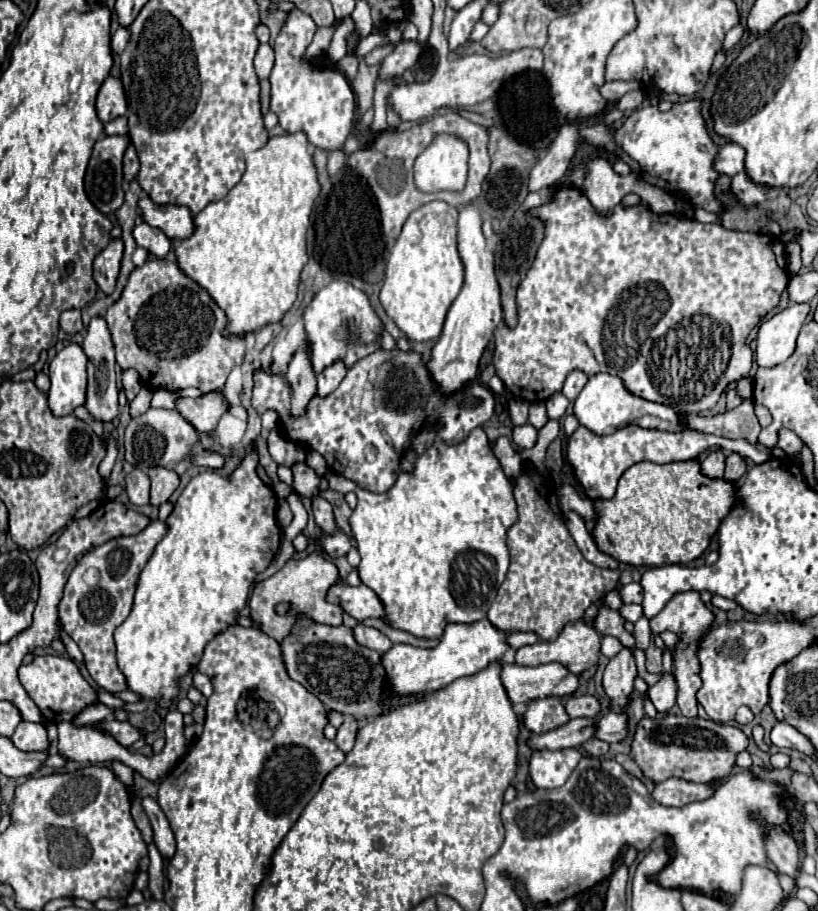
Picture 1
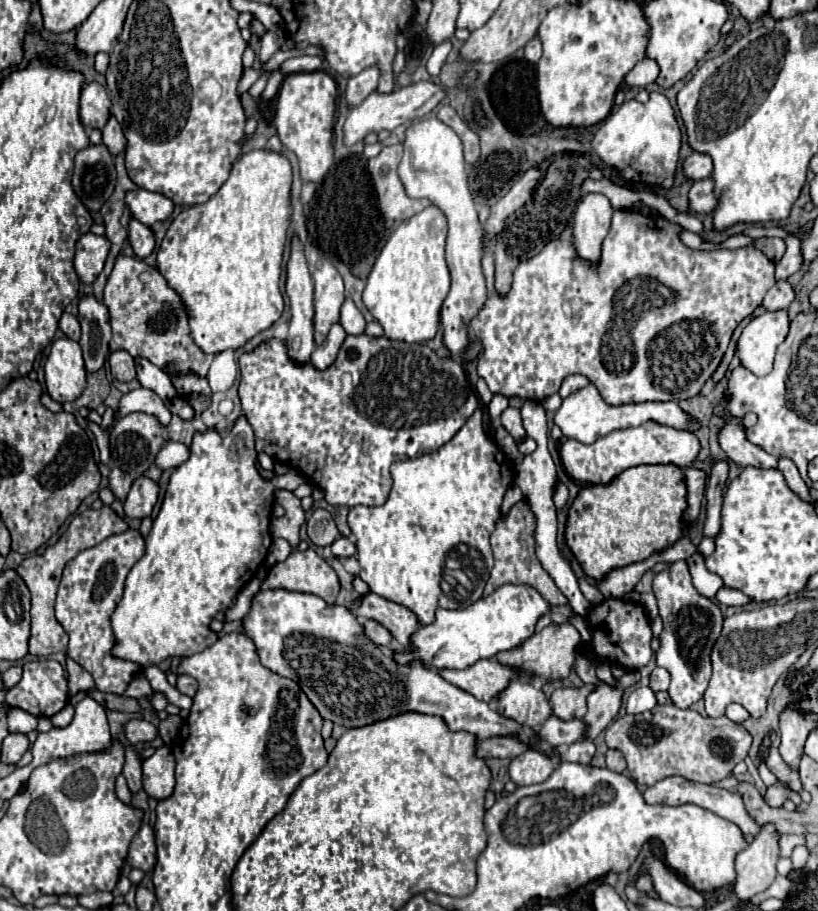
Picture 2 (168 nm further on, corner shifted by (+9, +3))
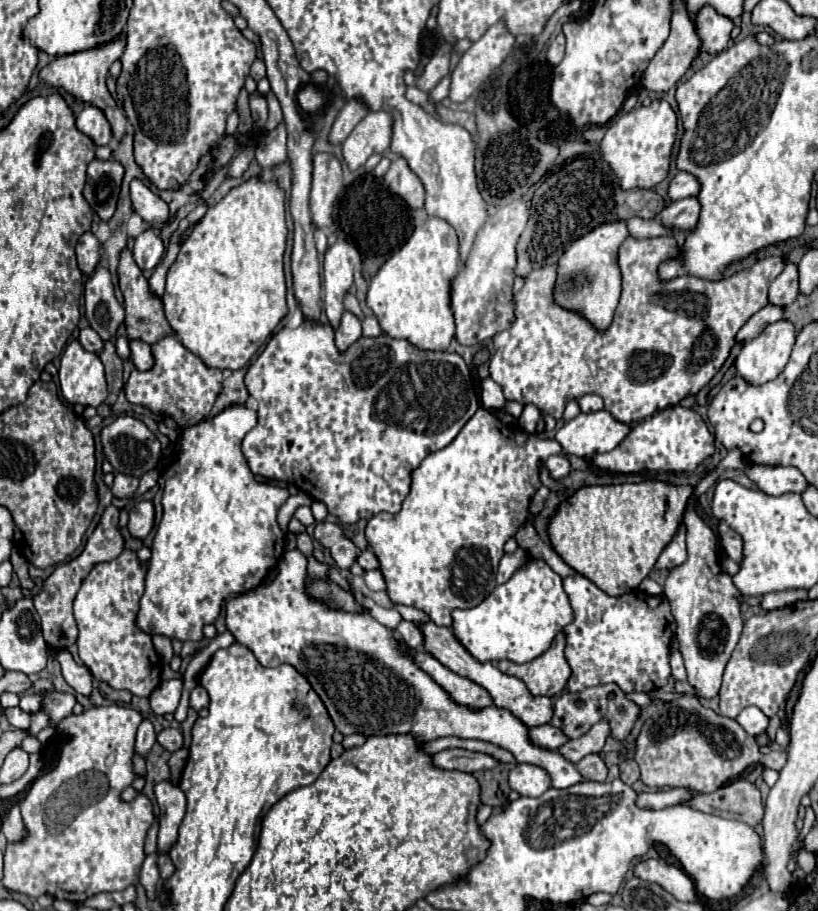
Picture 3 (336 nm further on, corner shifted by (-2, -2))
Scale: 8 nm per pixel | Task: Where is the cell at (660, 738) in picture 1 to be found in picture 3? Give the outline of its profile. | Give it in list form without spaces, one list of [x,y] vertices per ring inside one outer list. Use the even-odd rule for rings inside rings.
[[[676,696],[660,704],[656,714],[644,722],[636,738],[634,760],[640,766],[642,782],[650,788],[714,792],[756,764],[774,770],[786,764],[786,752],[756,754],[756,746],[752,736],[748,736],[736,720],[716,714],[712,708],[704,708],[696,696]]]

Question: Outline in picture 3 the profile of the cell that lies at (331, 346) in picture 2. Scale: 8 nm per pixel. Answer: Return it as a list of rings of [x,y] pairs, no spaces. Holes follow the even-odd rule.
[[[344,310],[342,318],[340,318],[340,326],[336,328],[336,346],[338,346],[338,350],[344,352],[344,350],[346,350],[350,344],[354,344],[360,336],[362,336],[360,320],[358,320],[352,312]]]

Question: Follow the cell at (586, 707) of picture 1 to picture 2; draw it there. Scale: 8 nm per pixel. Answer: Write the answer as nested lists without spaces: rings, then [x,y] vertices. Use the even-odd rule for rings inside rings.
[[[583,685],[579,689],[569,689],[569,687],[561,687],[555,689],[551,695],[551,707],[553,707],[553,715],[569,721],[569,719],[581,719],[587,713],[587,705],[585,705],[585,697],[591,693],[593,687]]]

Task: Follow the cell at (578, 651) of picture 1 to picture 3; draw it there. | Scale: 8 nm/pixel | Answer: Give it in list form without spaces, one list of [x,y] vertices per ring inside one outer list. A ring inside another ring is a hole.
[[[560,632],[552,646],[534,658],[528,664],[510,664],[510,660],[500,660],[496,666],[504,674],[516,676],[526,684],[526,688],[534,696],[554,698],[566,688],[566,680],[570,678],[570,666],[564,658],[564,634]]]

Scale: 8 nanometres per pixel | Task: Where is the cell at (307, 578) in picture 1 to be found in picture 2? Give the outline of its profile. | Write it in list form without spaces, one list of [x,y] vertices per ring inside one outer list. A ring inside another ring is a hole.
[[[307,549],[293,551],[285,561],[277,563],[261,583],[261,591],[265,589],[311,593],[321,597],[327,605],[335,605],[341,587],[333,567],[313,549]]]

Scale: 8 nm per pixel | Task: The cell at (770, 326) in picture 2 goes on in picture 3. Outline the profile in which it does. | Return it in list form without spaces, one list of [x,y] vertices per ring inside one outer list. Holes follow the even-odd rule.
[[[778,320],[740,350],[736,356],[736,374],[752,386],[774,380],[786,366],[796,340],[796,328],[788,320]]]

